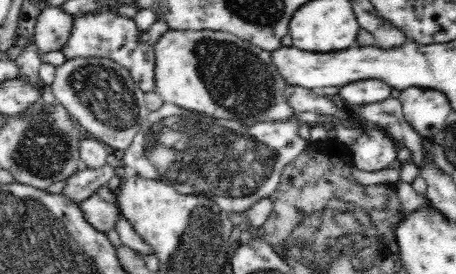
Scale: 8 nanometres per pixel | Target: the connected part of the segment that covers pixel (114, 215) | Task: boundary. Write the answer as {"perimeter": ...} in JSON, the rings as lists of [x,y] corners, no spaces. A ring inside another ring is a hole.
{"perimeter":[[[99,193],[91,195],[80,202],[85,218],[101,232],[113,230],[120,219],[121,212],[117,204],[107,202]]]}

